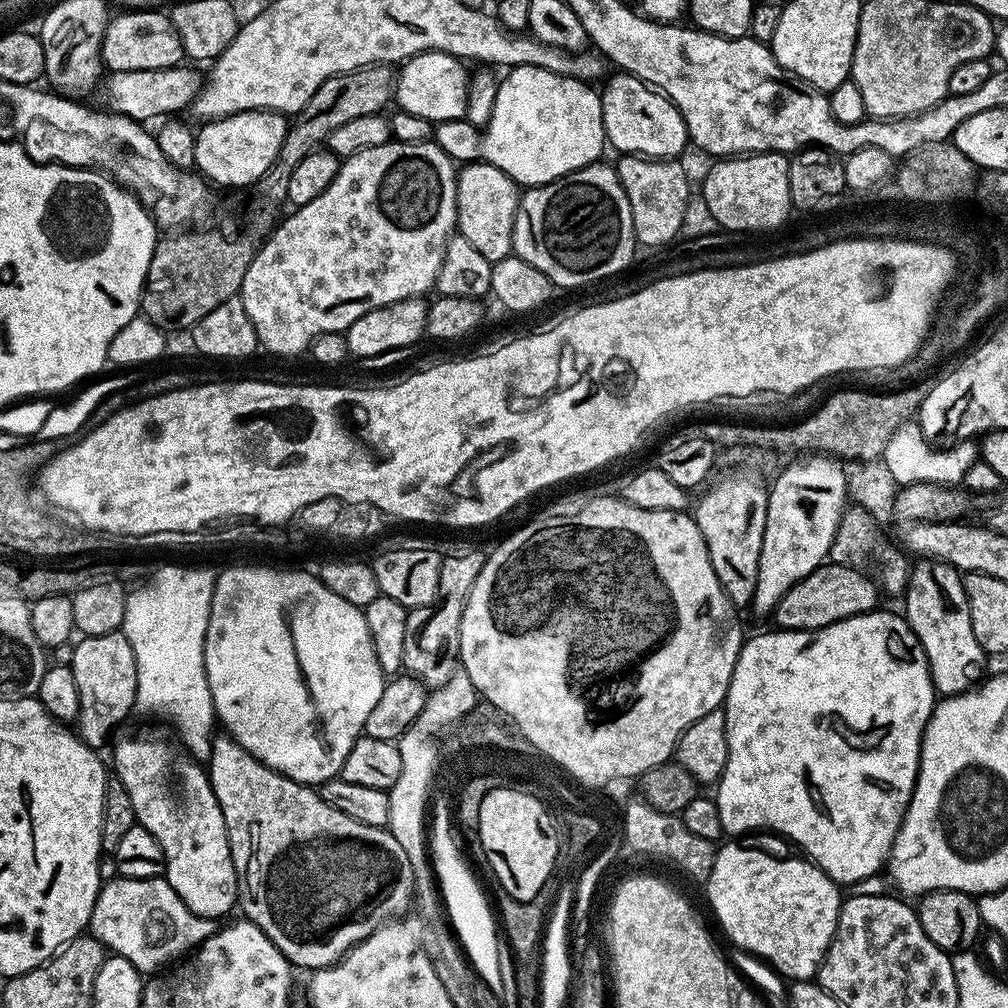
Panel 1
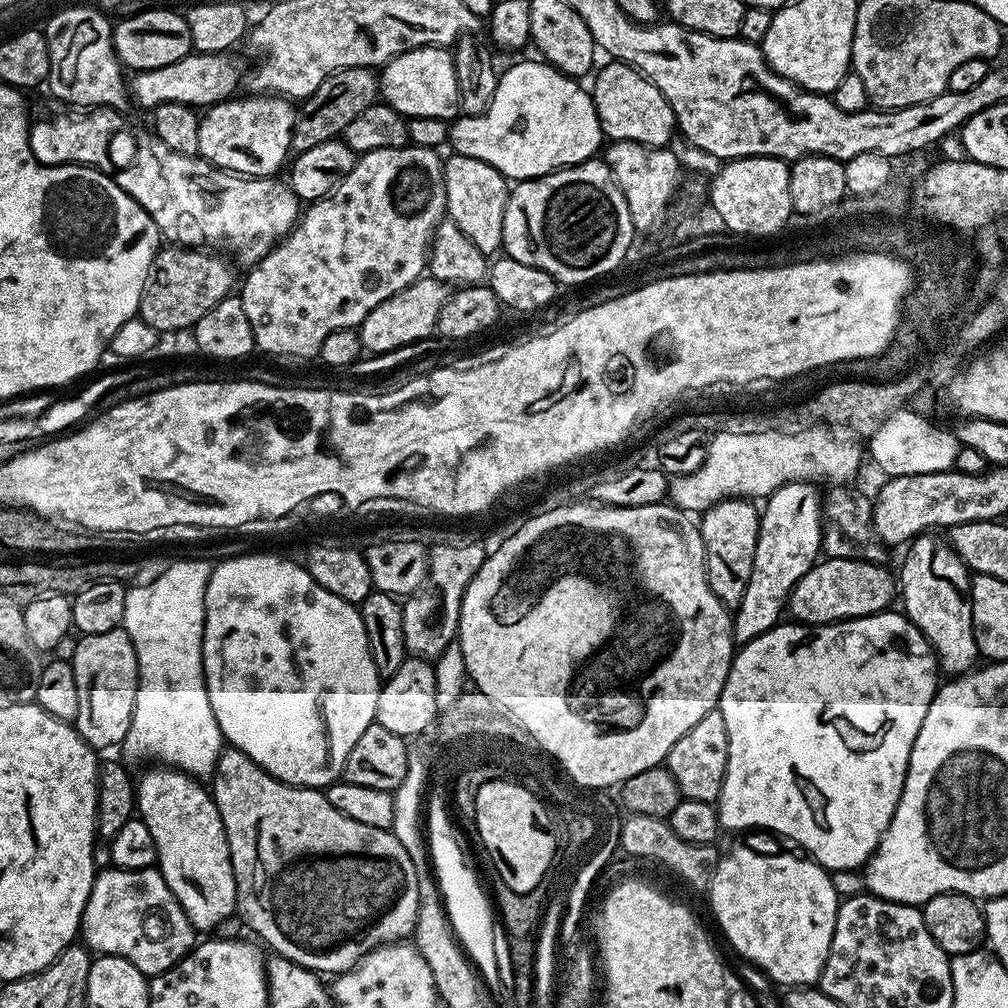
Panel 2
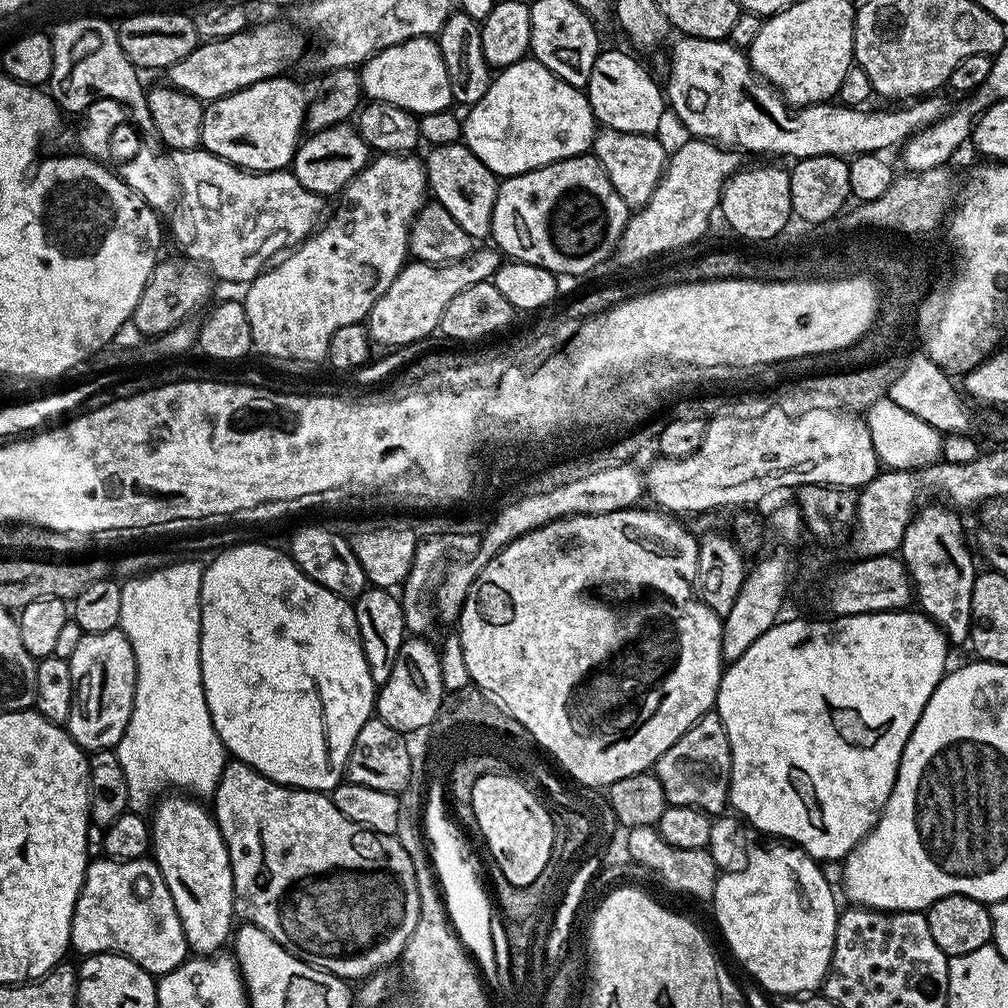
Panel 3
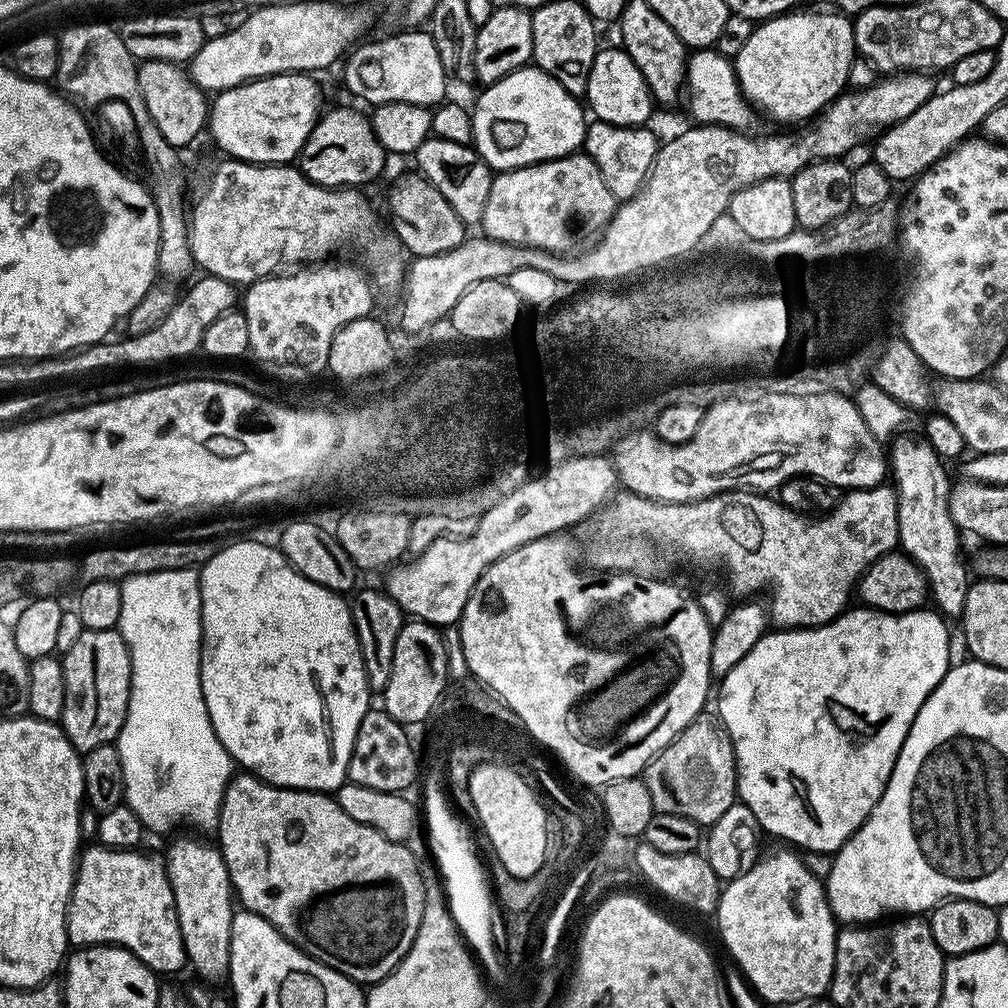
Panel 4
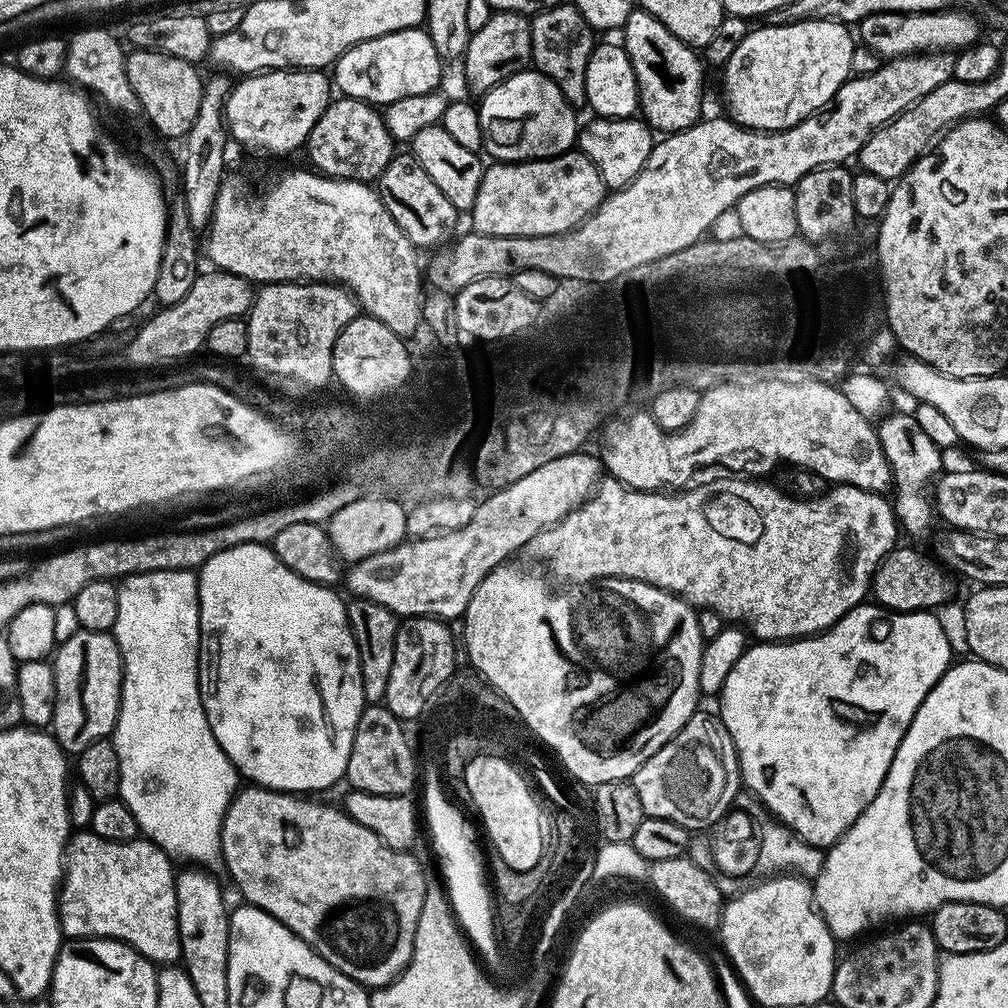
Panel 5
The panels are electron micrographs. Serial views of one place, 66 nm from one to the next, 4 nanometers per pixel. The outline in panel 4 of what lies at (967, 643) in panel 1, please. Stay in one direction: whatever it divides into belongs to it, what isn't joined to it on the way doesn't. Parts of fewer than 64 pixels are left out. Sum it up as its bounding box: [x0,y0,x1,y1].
[890,434,970,617]

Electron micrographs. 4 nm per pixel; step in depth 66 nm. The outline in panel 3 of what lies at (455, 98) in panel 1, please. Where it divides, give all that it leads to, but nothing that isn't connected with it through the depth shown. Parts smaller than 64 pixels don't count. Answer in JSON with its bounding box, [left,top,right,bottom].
[358,36,453,116]

